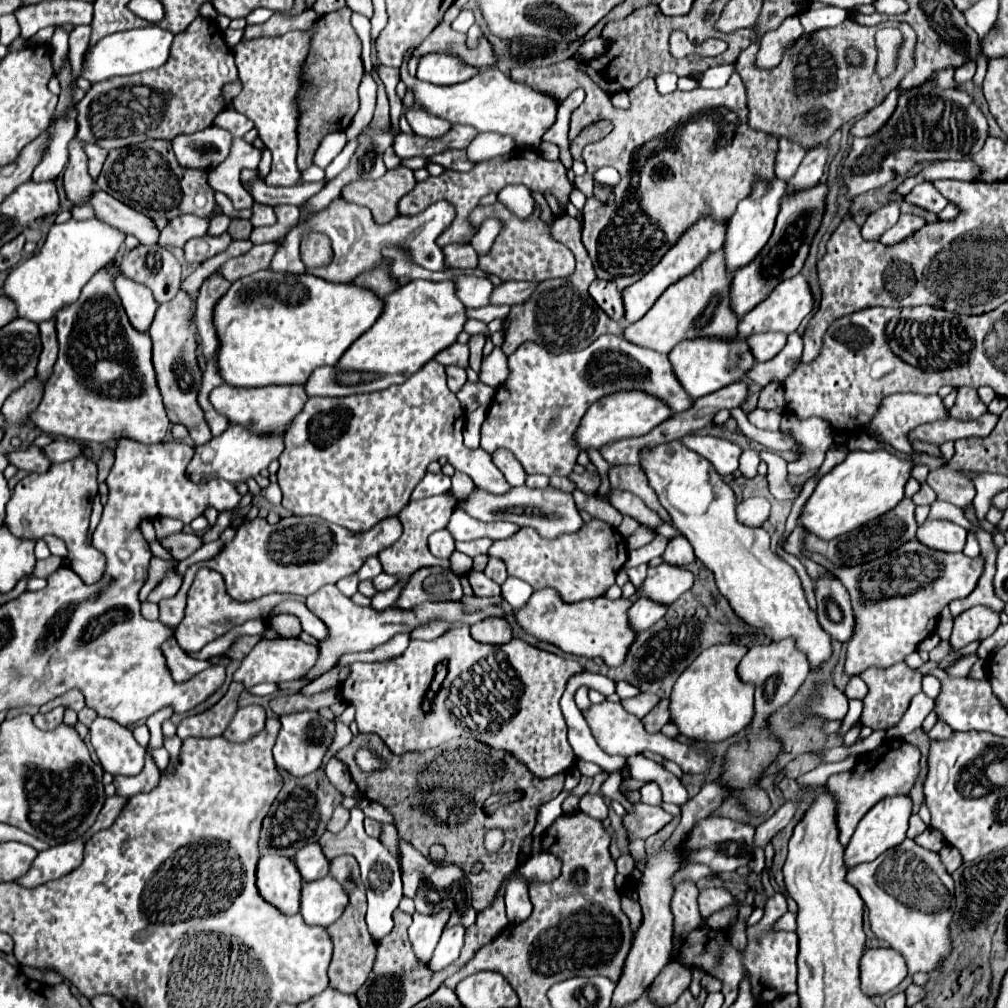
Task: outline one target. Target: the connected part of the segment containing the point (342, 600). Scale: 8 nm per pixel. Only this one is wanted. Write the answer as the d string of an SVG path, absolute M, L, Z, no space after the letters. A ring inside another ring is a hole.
M325 585L321 587L317 593L307 597L307 609L311 613L315 613L329 629L329 635L325 641L319 641L319 661L315 663L313 671L309 673L311 679L323 675L325 671L333 669L337 665L339 655L343 653L359 653L359 651L373 651L381 645L385 645L387 641L391 641L395 635L399 633L407 633L411 635L411 631L419 625L431 623L431 621L447 621L451 625L475 625L481 623L489 617L505 617L507 611L503 609L503 605L487 605L475 613L467 613L463 611L463 603L461 601L443 601L443 603L435 603L435 601L427 601L421 603L417 607L411 609L401 609L401 607L387 607L383 611L369 607L361 607L355 605L349 597L345 597L335 585Z

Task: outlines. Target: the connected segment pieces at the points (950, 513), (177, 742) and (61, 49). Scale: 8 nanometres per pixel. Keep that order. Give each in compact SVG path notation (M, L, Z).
M935 499L933 505L931 505L931 513L929 513L929 519L937 519L937 521L953 521L965 529L971 529L969 521L965 519L965 515L961 515L961 509L951 505L951 503L945 503L945 501L939 501Z
M175 735L175 737L171 737L171 739L165 739L165 745L163 745L167 751L169 751L169 765L167 765L167 769L161 773L161 775L167 775L167 773L171 773L173 769L173 765L175 763L179 763L177 761L177 757L179 757L179 751L181 751L181 739Z
M57 27L57 29L55 29L55 35L53 35L53 39L51 39L53 61L55 61L57 71L61 69L61 61L63 61L63 57L67 55L67 39L69 39L69 33L67 33L63 27Z

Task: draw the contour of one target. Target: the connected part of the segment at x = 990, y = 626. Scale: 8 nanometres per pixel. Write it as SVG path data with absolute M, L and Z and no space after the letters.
M985 605L971 607L955 617L955 627L953 627L949 643L955 649L961 649L975 639L987 639L989 635L995 633L999 623L1001 623L999 613L993 611L991 607L985 607Z

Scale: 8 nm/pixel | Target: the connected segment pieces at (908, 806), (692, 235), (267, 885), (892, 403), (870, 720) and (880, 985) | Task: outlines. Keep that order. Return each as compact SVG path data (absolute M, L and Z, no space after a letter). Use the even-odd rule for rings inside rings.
M895 795L895 797L885 797L877 805L873 805L863 819L859 821L847 849L845 849L845 861L847 867L855 867L857 863L873 861L877 855L887 851L889 847L895 847L905 839L907 827L909 827L909 817L913 813L913 801L909 795Z
M705 217L705 219L699 219L697 225L691 227L691 231L687 231L675 247L669 249L669 253L661 259L661 263L657 263L657 267L653 267L653 271L649 271L649 275L645 275L645 279L639 279L637 283L625 287L621 293L623 293L623 305L625 305L625 321L627 323L635 323L639 321L651 307L653 303L661 297L661 293L677 283L679 279L683 279L685 275L691 275L697 267L701 267L701 263L711 255L715 253L717 249L723 247L723 241L725 241L725 225L713 221L711 217Z
M279 855L261 857L257 865L257 891L281 913L299 913L301 875L291 859Z
M901 393L901 395L889 395L885 399L885 403L881 403L881 413L877 413L877 419L873 419L873 423L867 427L869 431L875 431L881 441L891 443L895 449L912 454L913 449L907 440L907 431L925 425L925 423L933 423L937 419L947 419L949 417L949 409L945 407L945 403L937 397L937 395L909 395L909 393Z
M897 663L893 667L881 669L881 671L877 671L877 669L865 671L861 675L861 679L867 683L869 693L863 699L863 703L865 703L863 713L861 713L863 725L867 725L871 729L891 729L891 727L895 727L901 721L901 717L905 715L911 697L921 693L921 677L923 675L919 671L909 669L905 663Z
M891 947L867 949L861 957L861 991L869 997L893 991L905 975L905 959Z

